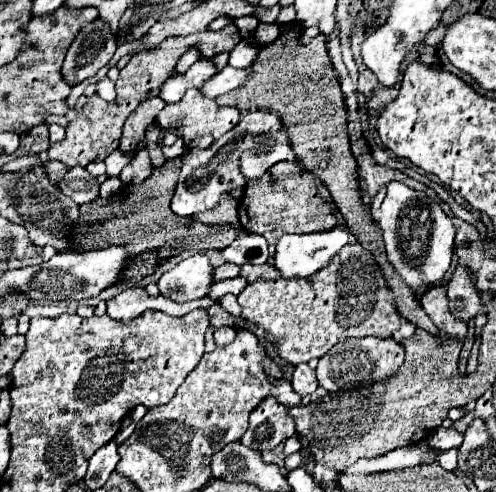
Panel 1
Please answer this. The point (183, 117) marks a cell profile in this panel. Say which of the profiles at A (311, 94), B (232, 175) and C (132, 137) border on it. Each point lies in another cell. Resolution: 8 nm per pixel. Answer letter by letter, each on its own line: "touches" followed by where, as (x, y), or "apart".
A: touches (227, 105)
B: touches (215, 139)
C: touches (158, 113)

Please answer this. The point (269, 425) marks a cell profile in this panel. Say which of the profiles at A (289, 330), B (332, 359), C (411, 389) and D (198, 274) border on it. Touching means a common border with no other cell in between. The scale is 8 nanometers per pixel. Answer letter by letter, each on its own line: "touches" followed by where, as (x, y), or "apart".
A: apart
B: apart
C: touches (292, 419)
D: apart

